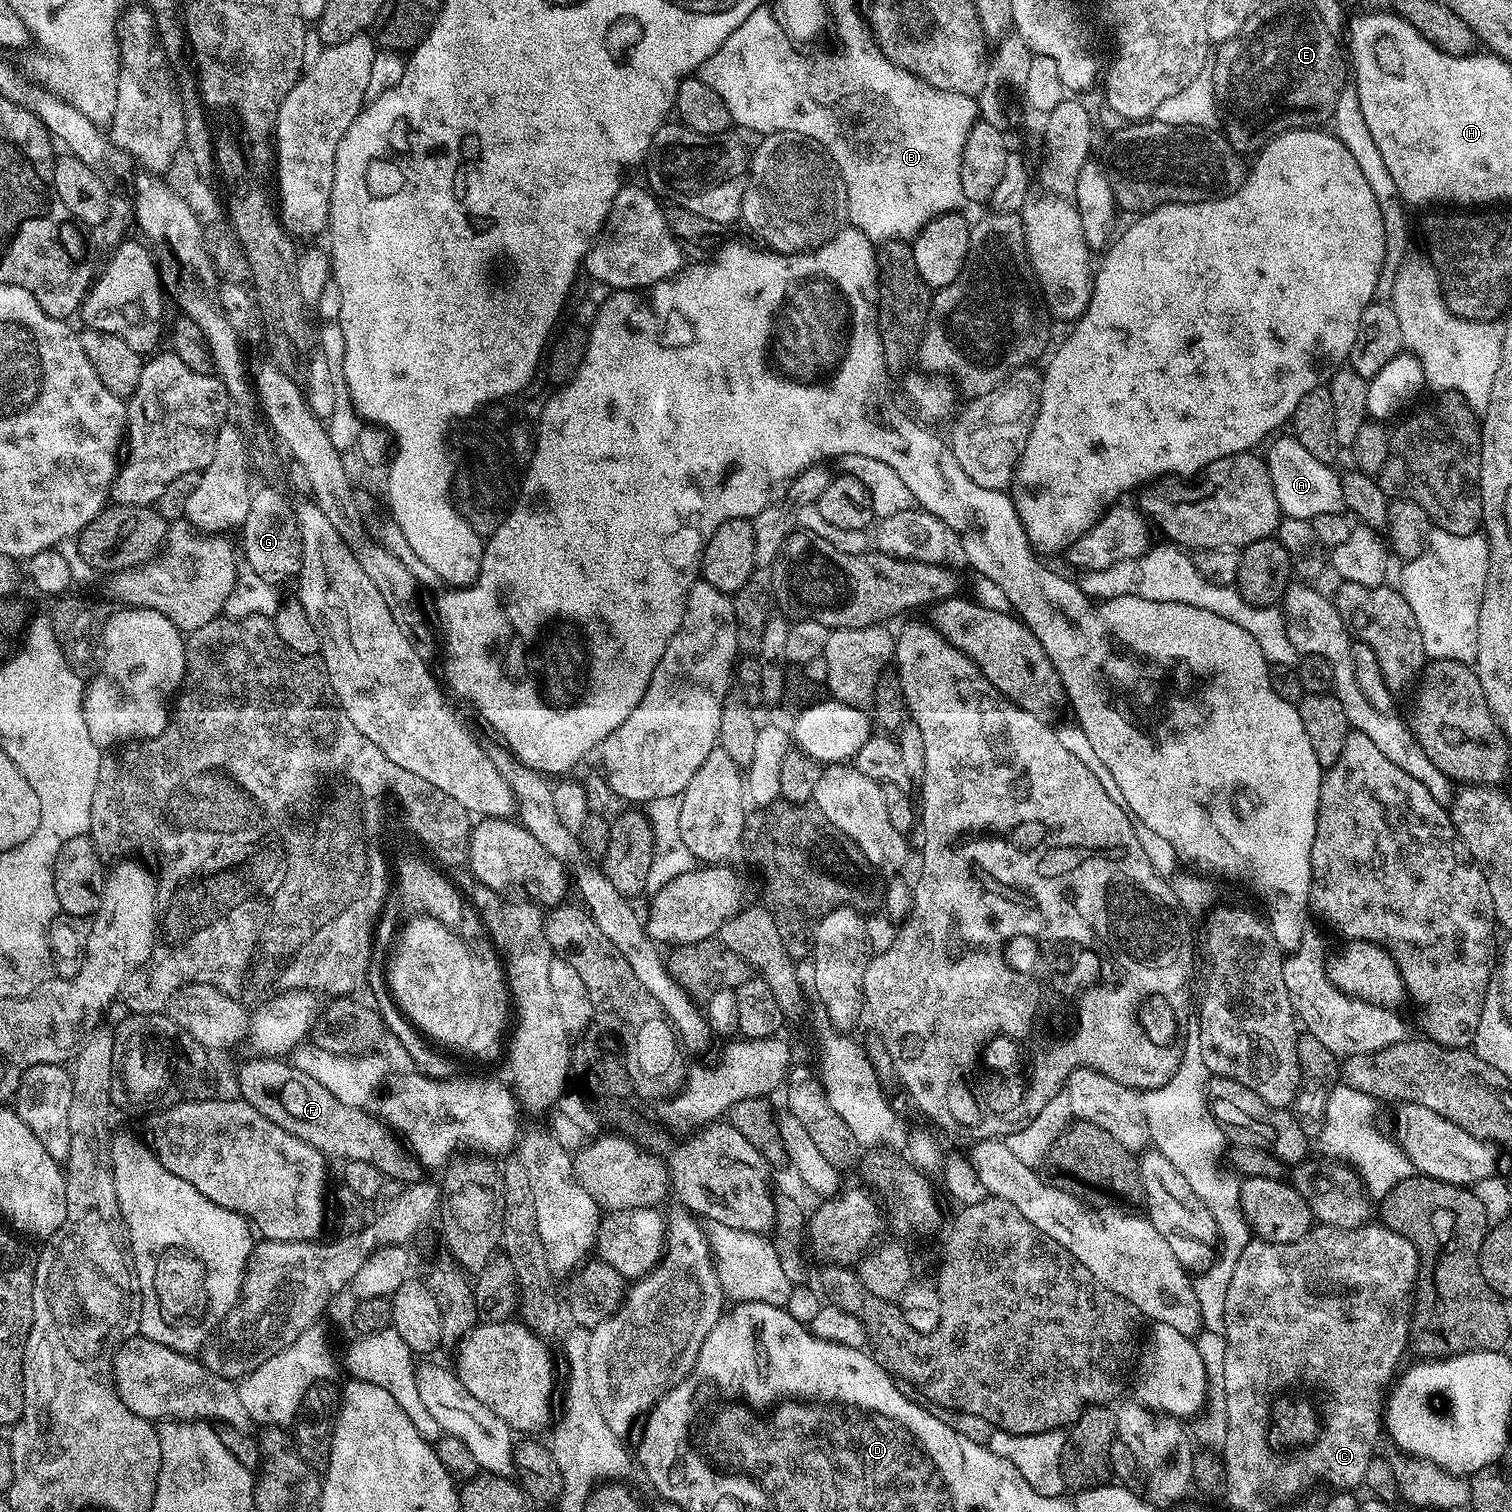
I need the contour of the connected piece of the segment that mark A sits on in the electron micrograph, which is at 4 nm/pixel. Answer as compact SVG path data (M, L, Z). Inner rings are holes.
M1287 435L1281 440L1273 439L1267 445L1268 452L1266 451L1268 473L1281 513L1290 519L1311 521L1318 518L1318 514L1344 512L1342 480L1338 472L1336 476L1337 469L1331 464L1318 462L1318 458L1314 458L1314 454L1310 454L1310 450L1306 450L1306 446L1302 446L1302 442L1298 442L1295 435Z

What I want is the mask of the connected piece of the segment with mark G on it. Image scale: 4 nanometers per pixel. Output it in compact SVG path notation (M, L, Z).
M257 487L253 491L250 511L246 513L242 531L244 531L243 563L250 570L254 570L254 574L258 574L258 578L266 578L271 584L280 586L283 585L283 580L288 580L291 576L292 579L299 577L300 563L302 562L302 542L296 525L296 513L293 505L291 503L288 505L287 498L278 489Z

